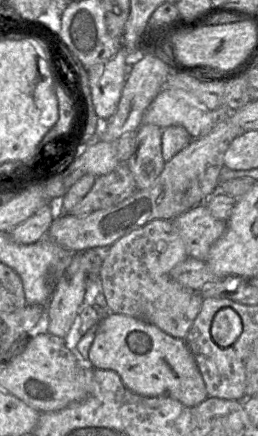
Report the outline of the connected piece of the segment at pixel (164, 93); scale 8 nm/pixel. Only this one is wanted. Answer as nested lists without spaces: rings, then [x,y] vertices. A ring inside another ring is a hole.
[[[164,88],[153,100],[143,115],[142,124],[153,124],[162,129],[183,126],[192,138],[208,134],[215,126],[211,112],[200,105],[198,99],[181,89]]]

